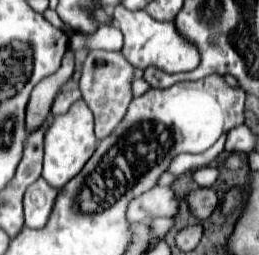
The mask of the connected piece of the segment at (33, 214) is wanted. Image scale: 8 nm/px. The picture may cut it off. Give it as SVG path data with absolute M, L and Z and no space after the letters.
M42 177L30 185L30 189L24 195L24 215L26 215L26 227L38 229L44 227L48 221L48 215L54 207L58 191L48 185Z

